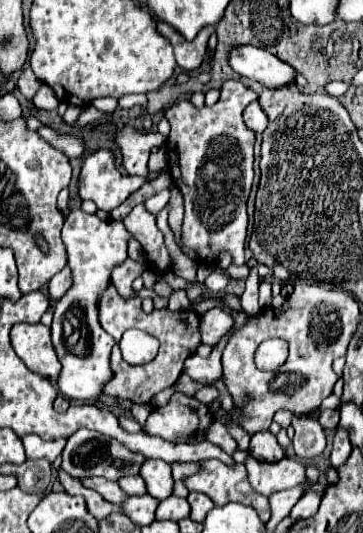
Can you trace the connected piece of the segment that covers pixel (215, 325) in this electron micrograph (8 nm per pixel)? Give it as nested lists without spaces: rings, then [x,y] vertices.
[[[210,309],[200,315],[200,335],[202,343],[214,347],[222,335],[232,327],[230,315],[226,315],[222,309]]]

